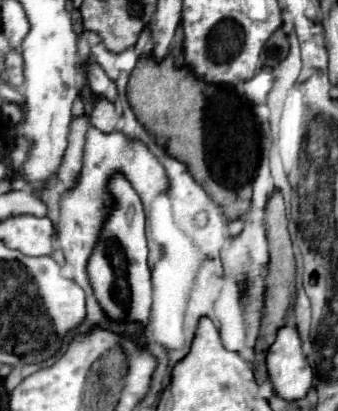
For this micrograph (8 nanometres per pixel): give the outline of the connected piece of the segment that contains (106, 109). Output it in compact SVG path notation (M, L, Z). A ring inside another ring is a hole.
M99 98L99 102L95 104L95 108L91 112L91 124L105 134L115 130L117 112L115 112L115 106L111 102L107 102L107 98Z

